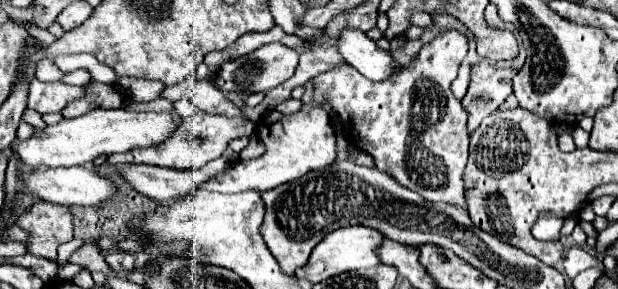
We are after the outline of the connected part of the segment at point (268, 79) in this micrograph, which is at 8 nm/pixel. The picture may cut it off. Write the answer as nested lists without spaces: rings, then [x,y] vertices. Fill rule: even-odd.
[[[271,42],[271,44],[265,44],[263,48],[257,48],[249,56],[225,62],[219,68],[215,82],[217,82],[217,88],[223,92],[237,92],[237,94],[249,96],[255,92],[267,92],[267,90],[283,84],[285,80],[289,80],[293,76],[297,64],[299,64],[299,54],[293,48],[283,46],[279,42]]]

